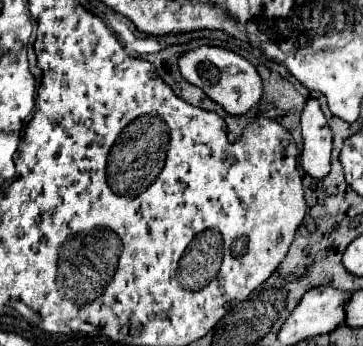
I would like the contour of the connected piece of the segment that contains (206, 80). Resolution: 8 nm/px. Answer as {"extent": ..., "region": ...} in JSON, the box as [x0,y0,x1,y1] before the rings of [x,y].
{"extent":[179,46,263,116],"region":[[[201,46],[179,58],[179,68],[185,80],[199,86],[213,102],[223,106],[231,116],[243,116],[259,104],[263,96],[263,80],[257,68],[243,56],[217,46]]]}

